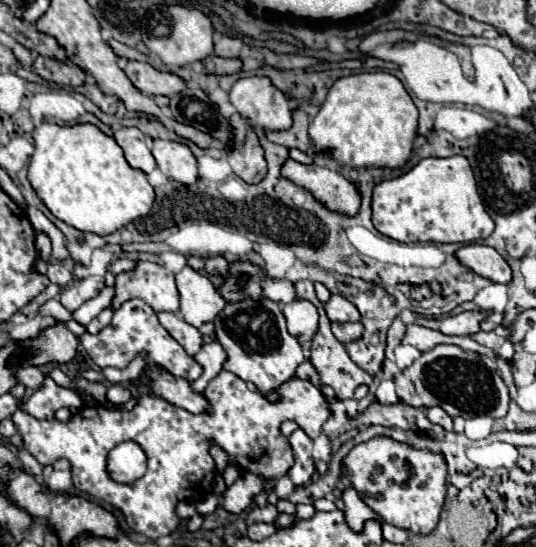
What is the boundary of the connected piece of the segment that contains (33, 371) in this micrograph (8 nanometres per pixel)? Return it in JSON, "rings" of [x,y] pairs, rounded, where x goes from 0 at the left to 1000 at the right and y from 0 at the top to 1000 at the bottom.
{"rings":[[[41,671],[34,675],[34,697],[56,711],[75,711],[82,700],[82,682],[71,671]]]}

